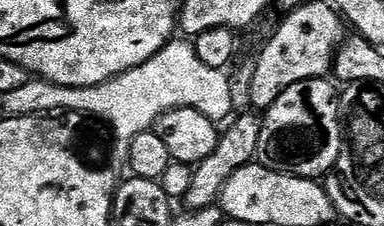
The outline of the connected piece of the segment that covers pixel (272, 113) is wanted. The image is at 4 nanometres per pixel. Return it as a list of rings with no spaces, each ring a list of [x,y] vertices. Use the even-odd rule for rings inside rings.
[[[319,78],[296,82],[288,86],[288,90],[284,90],[270,108],[265,109],[260,126],[257,163],[263,164],[268,170],[287,172],[309,180],[318,180],[334,171],[334,163],[338,161],[342,149],[342,122],[339,93],[336,88],[334,92],[328,81],[329,79]]]

